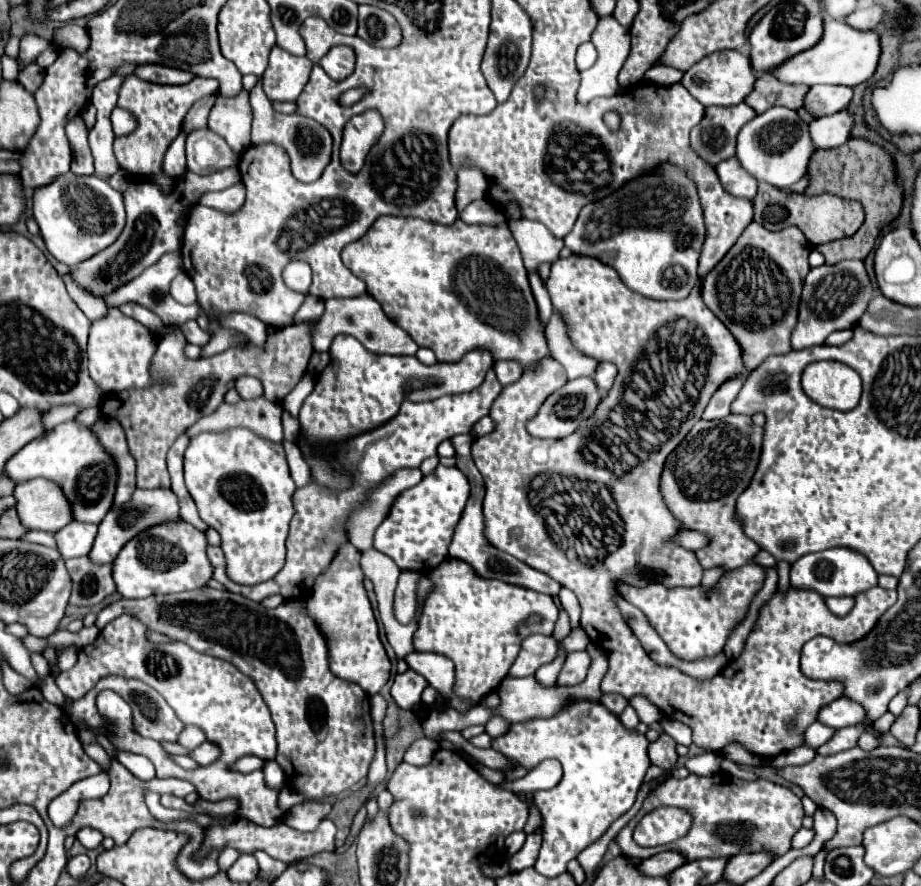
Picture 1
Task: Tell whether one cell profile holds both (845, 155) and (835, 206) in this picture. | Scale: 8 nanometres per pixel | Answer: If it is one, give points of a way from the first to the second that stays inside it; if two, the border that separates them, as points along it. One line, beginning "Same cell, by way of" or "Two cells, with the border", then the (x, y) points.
Two cells, with the border (804, 194), (815, 196), (822, 195), (823, 193), (832, 193), (845, 199), (860, 201), (864, 207), (865, 220), (861, 228), (854, 235), (822, 244)

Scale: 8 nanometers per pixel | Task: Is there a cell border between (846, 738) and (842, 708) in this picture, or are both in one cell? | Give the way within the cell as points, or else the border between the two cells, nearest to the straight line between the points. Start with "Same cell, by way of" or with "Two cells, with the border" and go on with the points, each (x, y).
Two cells, with the border (838, 730), (850, 726), (864, 727)

